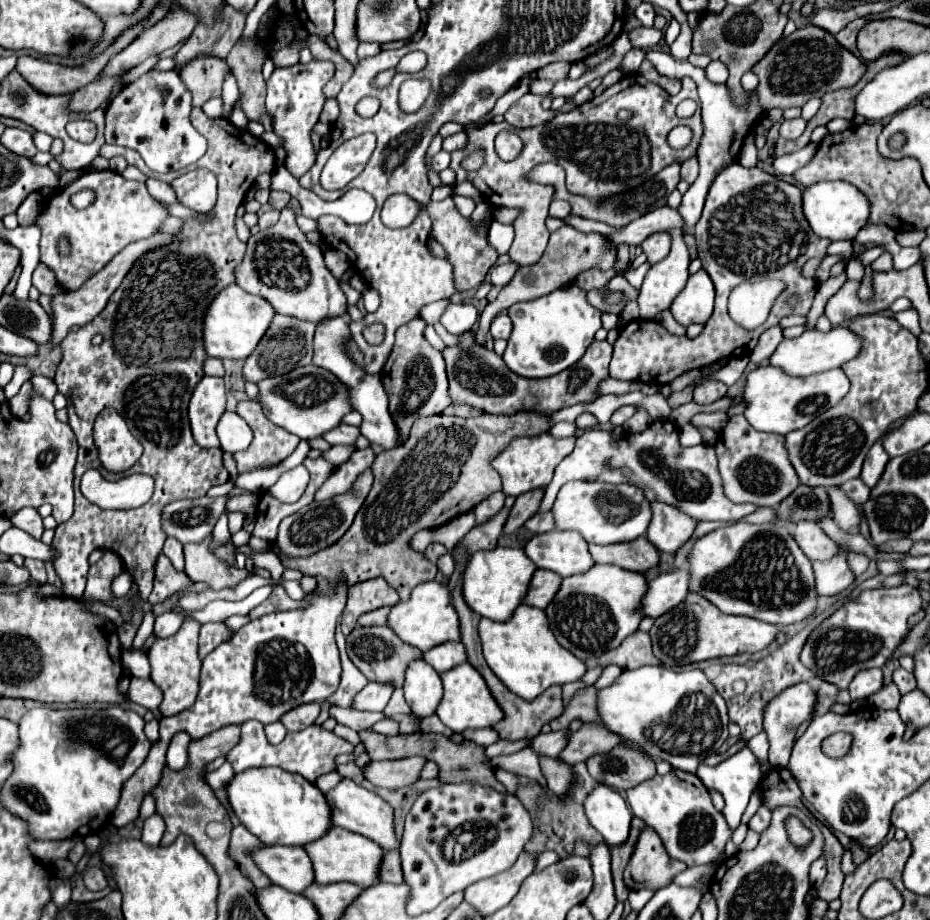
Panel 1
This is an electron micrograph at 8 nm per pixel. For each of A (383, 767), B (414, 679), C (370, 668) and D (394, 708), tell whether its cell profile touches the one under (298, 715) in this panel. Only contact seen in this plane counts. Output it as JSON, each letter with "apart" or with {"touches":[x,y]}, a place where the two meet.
{"A":"apart","B":"apart","C":"apart","D":"apart"}

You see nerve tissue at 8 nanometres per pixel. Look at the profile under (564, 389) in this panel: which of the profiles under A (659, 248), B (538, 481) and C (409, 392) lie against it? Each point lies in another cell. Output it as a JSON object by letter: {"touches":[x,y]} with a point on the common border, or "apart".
{"A":"apart","B":"apart","C":{"touches":[447,377]}}

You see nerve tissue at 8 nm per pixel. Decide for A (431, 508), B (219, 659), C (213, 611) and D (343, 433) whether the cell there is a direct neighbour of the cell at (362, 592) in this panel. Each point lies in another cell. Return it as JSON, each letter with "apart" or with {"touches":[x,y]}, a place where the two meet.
{"A":{"touches":[385,582]},"B":{"touches":[345,605]},"C":"apart","D":"apart"}

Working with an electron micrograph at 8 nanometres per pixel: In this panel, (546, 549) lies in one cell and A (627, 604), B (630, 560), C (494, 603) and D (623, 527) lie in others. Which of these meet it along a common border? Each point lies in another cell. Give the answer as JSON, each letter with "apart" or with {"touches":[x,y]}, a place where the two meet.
{"A":{"touches":[578,572]},"B":{"touches":[589,555]},"C":{"touches":[529,558]},"D":{"touches":[576,531]}}

